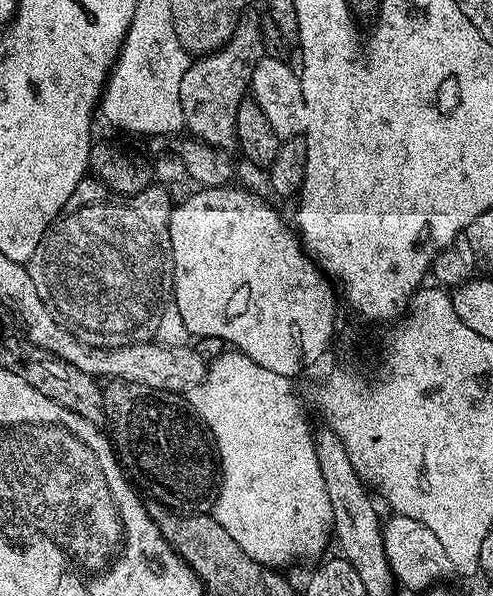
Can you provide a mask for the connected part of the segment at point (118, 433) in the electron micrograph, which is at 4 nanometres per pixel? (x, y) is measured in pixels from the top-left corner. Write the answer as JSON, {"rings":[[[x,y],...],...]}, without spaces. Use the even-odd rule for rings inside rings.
{"rings":[[[111,380],[102,387],[103,418],[106,429],[117,451],[120,463],[129,471],[130,477],[140,487],[144,486],[160,507],[172,512],[185,514],[205,514],[215,509],[219,498],[221,467],[215,448],[215,440],[205,432],[194,410],[178,394],[167,394],[164,390],[154,390],[145,384],[126,380]]]}

